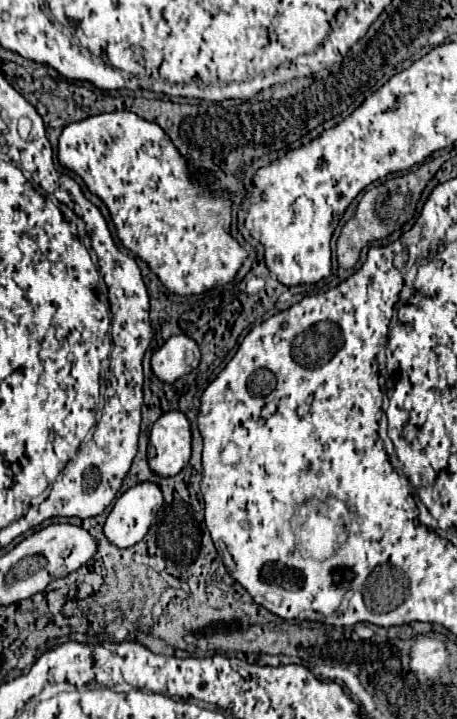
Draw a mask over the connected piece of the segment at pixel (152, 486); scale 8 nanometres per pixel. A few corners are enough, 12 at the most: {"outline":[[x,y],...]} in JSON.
{"outline":[[155,482],[123,492],[105,522],[119,548],[145,538],[163,506]]}

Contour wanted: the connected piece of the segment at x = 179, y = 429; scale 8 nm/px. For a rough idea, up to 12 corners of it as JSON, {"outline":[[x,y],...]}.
{"outline":[[163,414],[151,428],[147,460],[175,476],[191,458],[191,424]]}

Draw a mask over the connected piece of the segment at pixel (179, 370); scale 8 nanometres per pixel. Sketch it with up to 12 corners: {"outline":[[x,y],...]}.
{"outline":[[171,336],[151,358],[153,374],[175,382],[197,368],[201,350]]}

